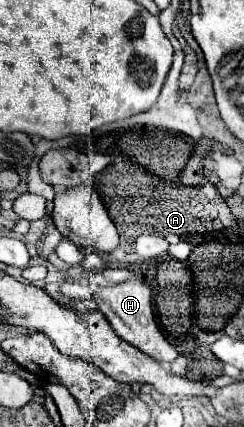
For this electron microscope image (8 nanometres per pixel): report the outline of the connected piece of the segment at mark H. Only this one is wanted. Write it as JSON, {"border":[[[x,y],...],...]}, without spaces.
{"border":[[[129,280],[129,282],[121,282],[115,286],[99,286],[95,290],[95,302],[99,312],[109,320],[109,324],[113,326],[113,330],[127,340],[129,344],[133,344],[135,348],[139,348],[141,352],[149,354],[151,358],[159,360],[159,362],[171,362],[175,356],[173,346],[167,342],[167,338],[161,334],[161,328],[155,320],[155,312],[153,312],[153,302],[151,302],[151,288],[139,280]]]}

